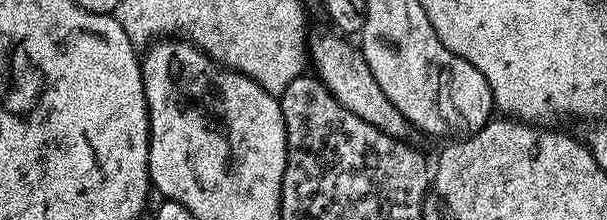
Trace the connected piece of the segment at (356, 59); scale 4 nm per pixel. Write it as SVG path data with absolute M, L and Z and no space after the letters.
M335 31L320 32L307 41L307 55L310 57L310 68L319 80L330 90L330 94L350 114L358 114L362 122L370 122L370 126L378 126L382 134L390 134L397 138L408 138L413 135L412 123L403 116L382 94L382 86L374 79L374 73L366 62L363 52L351 39L337 34Z

